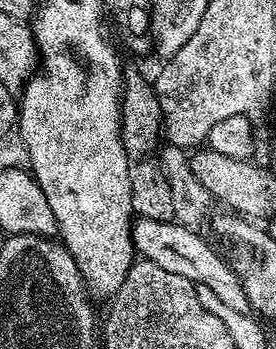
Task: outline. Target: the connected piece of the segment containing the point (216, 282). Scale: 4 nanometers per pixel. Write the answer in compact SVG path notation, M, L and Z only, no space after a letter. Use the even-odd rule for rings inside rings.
M137 217L133 223L134 250L138 258L158 264L163 270L171 271L174 275L185 276L194 286L202 285L203 287L211 287L211 291L215 291L215 295L219 295L219 299L223 299L223 303L227 303L227 307L232 307L234 311L249 313L249 300L245 294L242 278L238 274L236 277L229 270L228 265L199 234L200 232L189 229L186 225L178 225L173 221L156 221L155 219L147 219L146 217Z

